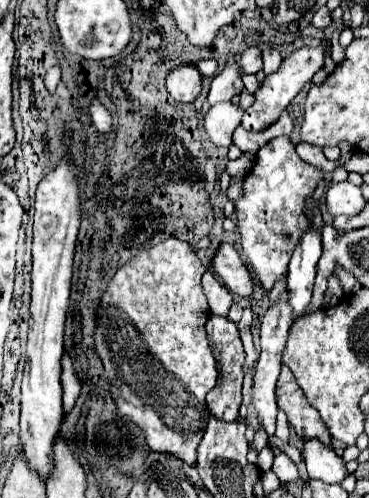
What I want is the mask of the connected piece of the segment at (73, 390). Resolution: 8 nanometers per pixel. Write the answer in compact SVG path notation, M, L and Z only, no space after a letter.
M67 351L61 357L61 387L63 387L63 417L75 407L77 397L81 395L81 381L75 373L73 361Z

